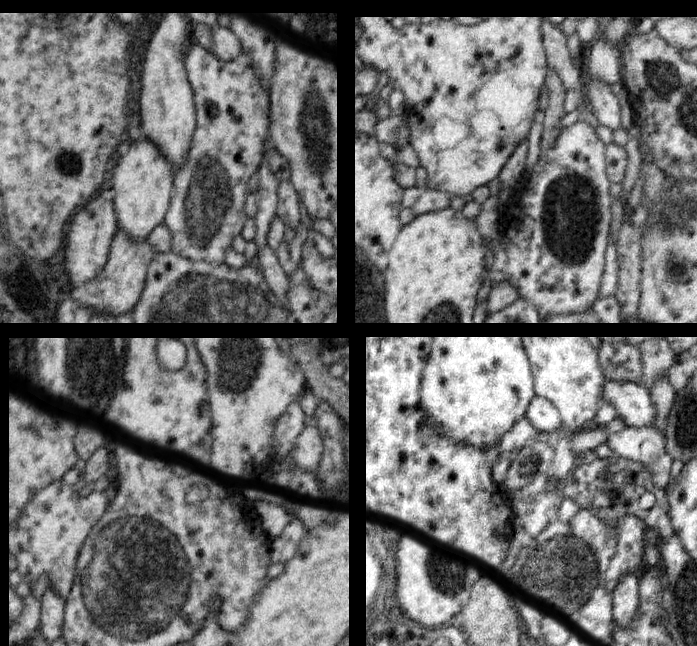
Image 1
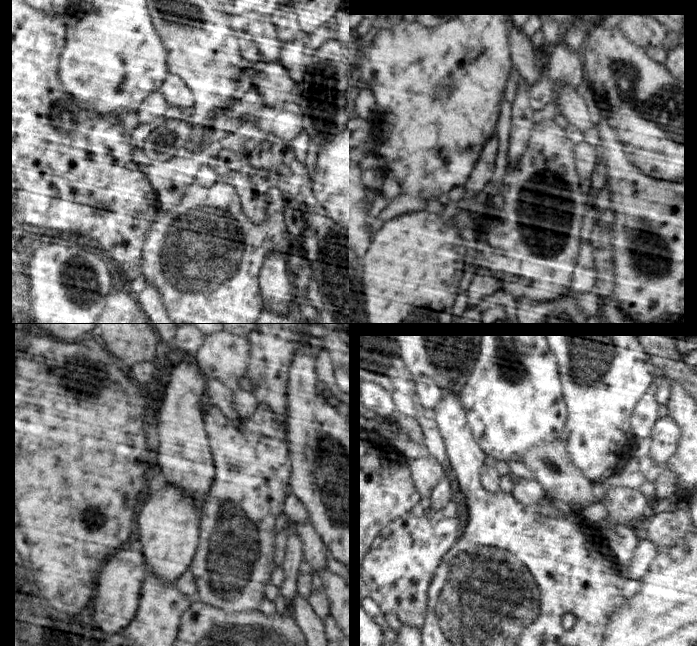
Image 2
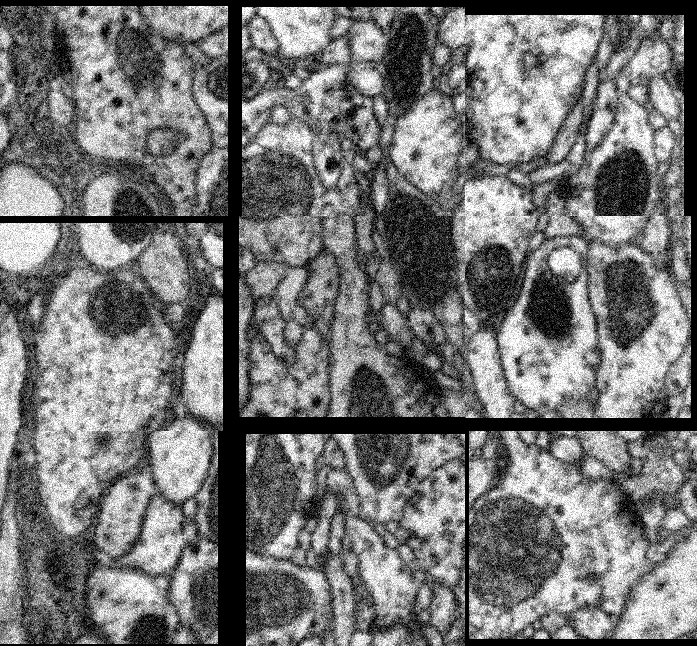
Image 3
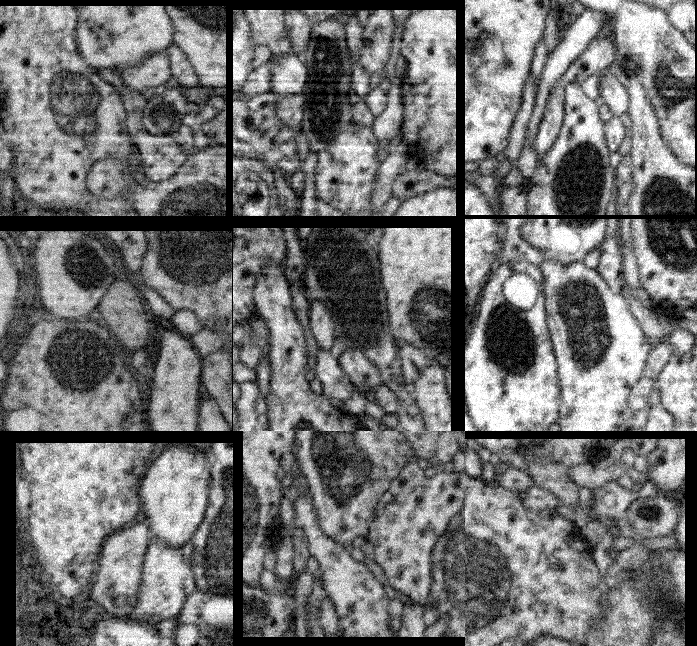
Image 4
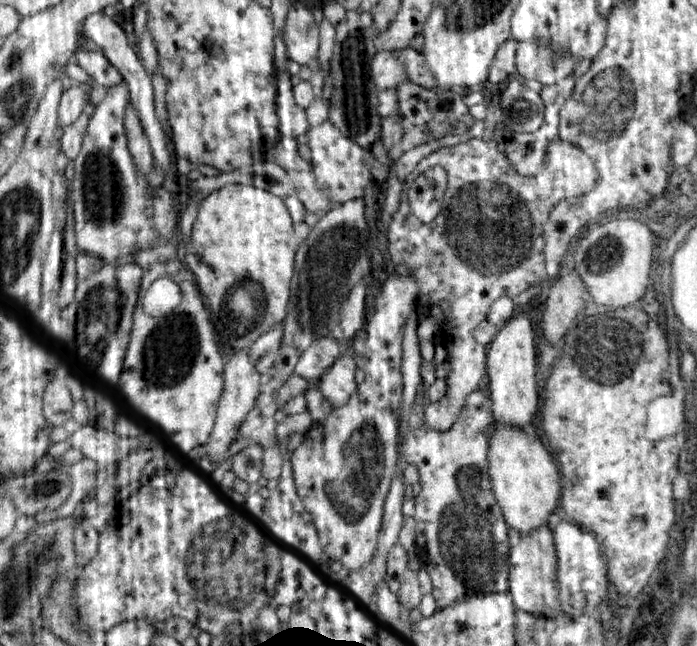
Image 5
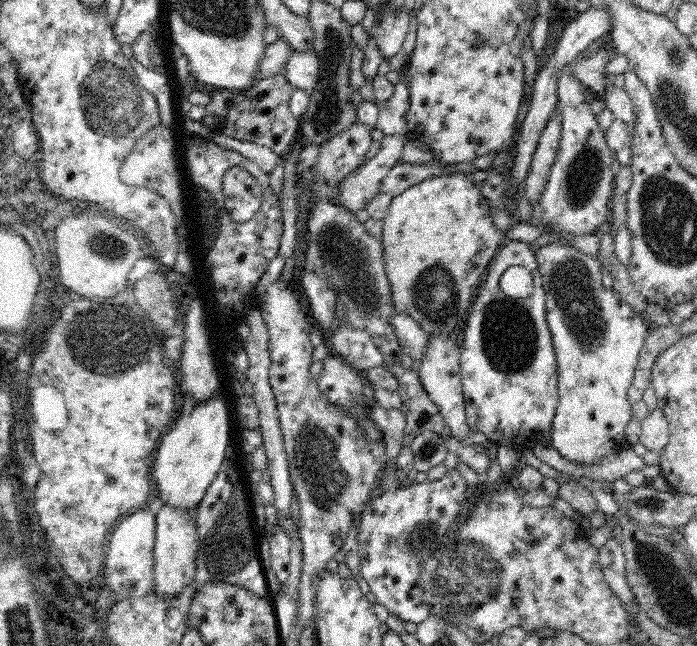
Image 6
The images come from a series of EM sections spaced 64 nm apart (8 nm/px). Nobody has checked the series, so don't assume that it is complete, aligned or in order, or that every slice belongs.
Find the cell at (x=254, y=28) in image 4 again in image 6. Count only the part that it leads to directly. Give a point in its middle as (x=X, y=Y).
(x=296, y=30)

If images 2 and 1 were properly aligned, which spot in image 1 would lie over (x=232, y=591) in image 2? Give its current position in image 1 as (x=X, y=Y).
(x=206, y=243)

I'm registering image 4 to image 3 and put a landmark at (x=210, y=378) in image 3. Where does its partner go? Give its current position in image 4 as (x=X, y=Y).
(x=174, y=422)

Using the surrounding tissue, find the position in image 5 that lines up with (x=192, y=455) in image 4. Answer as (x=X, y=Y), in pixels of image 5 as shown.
(x=512, y=452)

